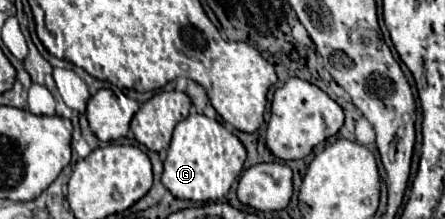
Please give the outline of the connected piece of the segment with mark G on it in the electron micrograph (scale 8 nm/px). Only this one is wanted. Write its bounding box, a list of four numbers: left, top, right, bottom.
[162,111,246,201]

